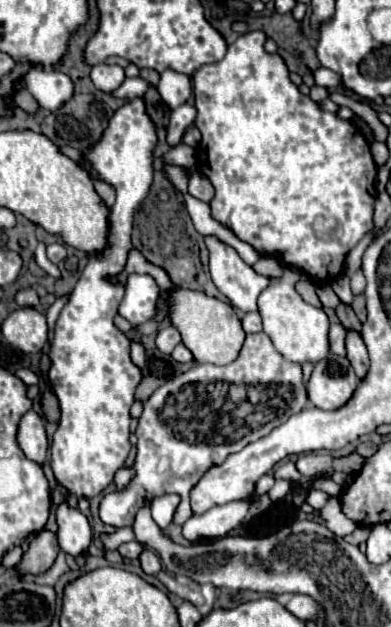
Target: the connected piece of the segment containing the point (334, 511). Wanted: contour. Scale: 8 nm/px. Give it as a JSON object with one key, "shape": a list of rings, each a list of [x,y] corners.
{"shape":[[[330,497],[326,503],[326,513],[322,513],[326,527],[338,535],[338,537],[346,537],[348,533],[352,533],[358,525],[354,521],[350,521],[342,511],[340,511],[340,503],[336,497]]]}

